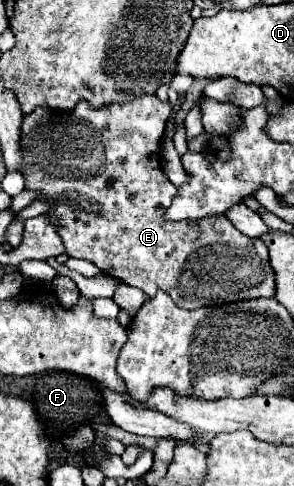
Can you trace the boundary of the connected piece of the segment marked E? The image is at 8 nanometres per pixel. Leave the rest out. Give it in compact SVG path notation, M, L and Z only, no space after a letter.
M144 95L144 97L132 97L132 101L126 101L122 105L112 103L106 107L90 107L86 99L80 99L78 105L72 111L52 111L48 107L36 107L32 113L22 117L22 127L20 127L20 149L22 149L22 175L26 179L26 191L38 191L40 195L36 197L42 203L50 203L50 209L44 213L46 217L56 219L56 229L58 235L62 237L62 243L66 247L66 253L76 259L88 259L92 261L102 273L120 279L126 285L142 289L148 297L154 297L158 289L168 293L178 307L184 309L200 309L200 307L212 307L212 305L224 305L232 301L242 301L242 299L258 299L258 297L274 297L274 271L268 263L268 251L266 245L258 239L250 239L242 235L224 215L208 215L198 221L166 221L164 213L170 207L170 203L176 197L176 187L166 179L166 173L160 165L160 139L164 135L166 121L170 117L170 103L160 101L156 95Z

